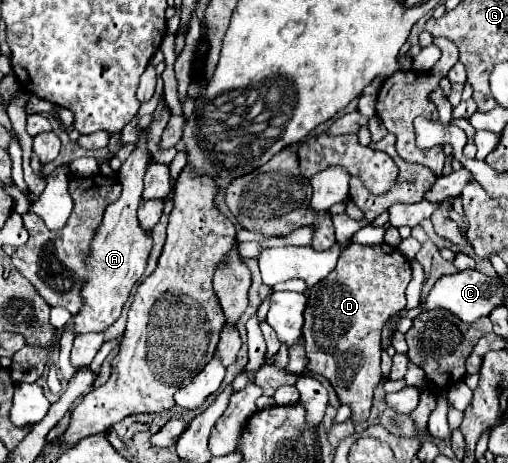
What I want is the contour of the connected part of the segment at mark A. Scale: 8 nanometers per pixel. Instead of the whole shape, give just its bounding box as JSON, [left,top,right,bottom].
[73,127,153,335]

